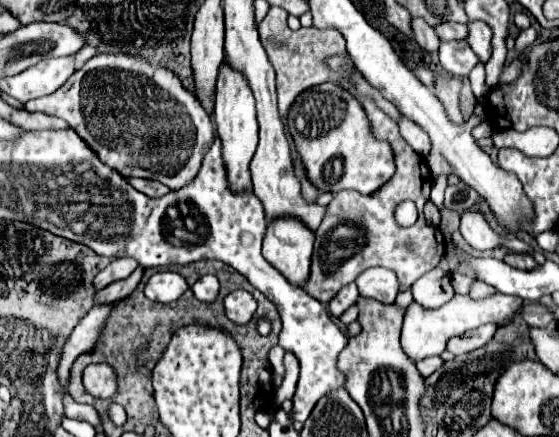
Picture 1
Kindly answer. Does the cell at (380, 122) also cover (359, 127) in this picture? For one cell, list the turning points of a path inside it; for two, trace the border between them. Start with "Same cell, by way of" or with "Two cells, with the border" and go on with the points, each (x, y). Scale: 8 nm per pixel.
Two cells, with the border (394, 160), (389, 143), (384, 143), (384, 141), (380, 141), (372, 135), (369, 120), (367, 120), (363, 107), (346, 90)

